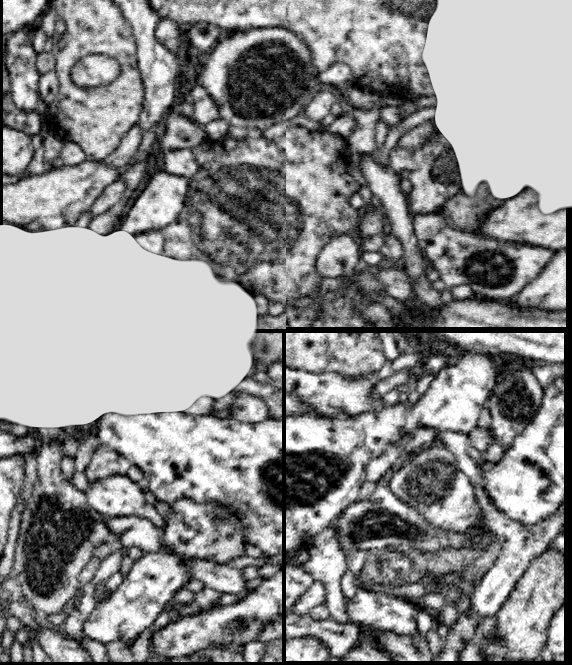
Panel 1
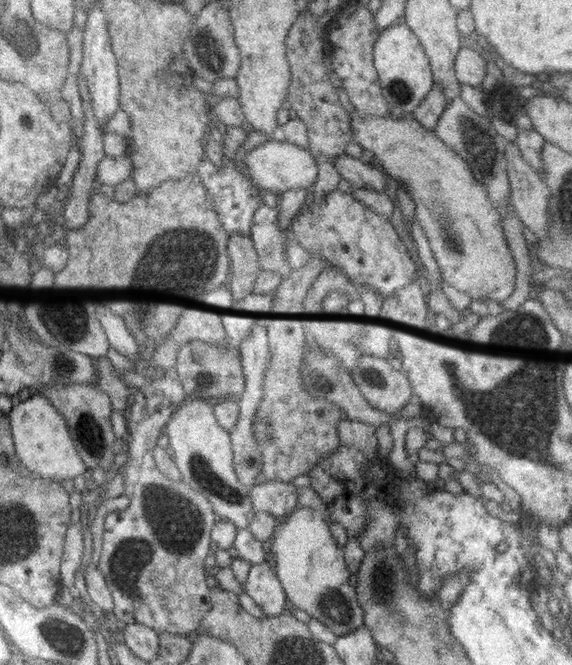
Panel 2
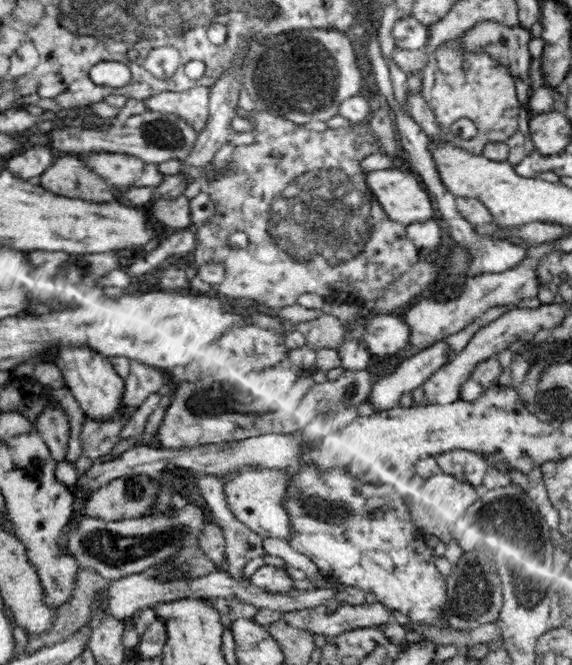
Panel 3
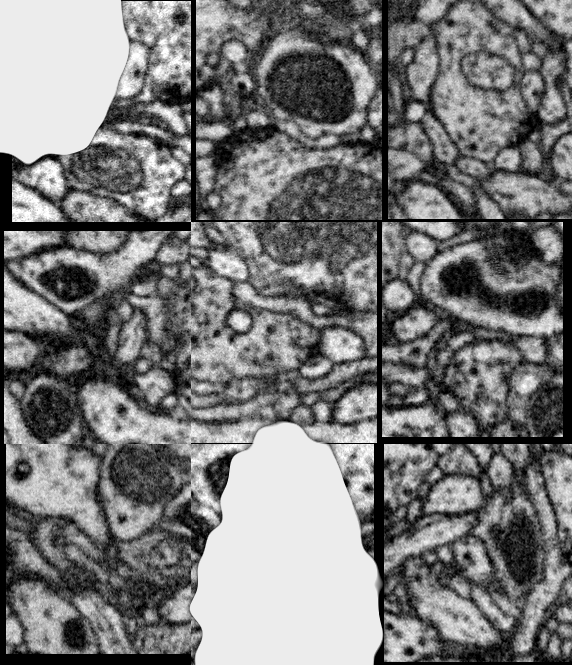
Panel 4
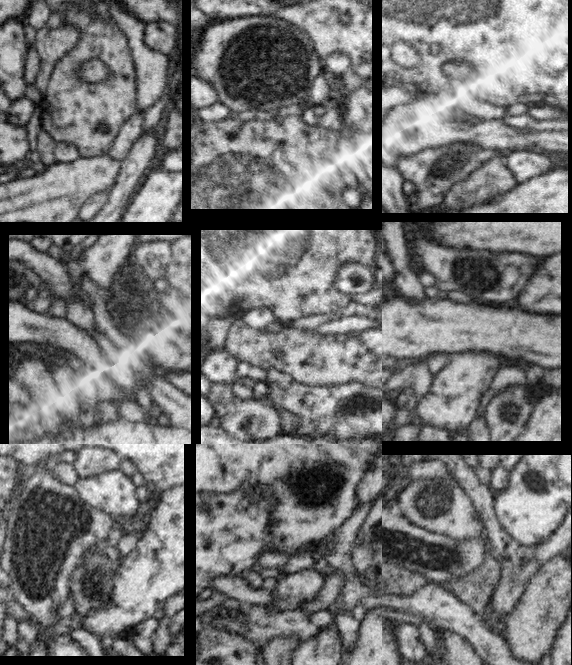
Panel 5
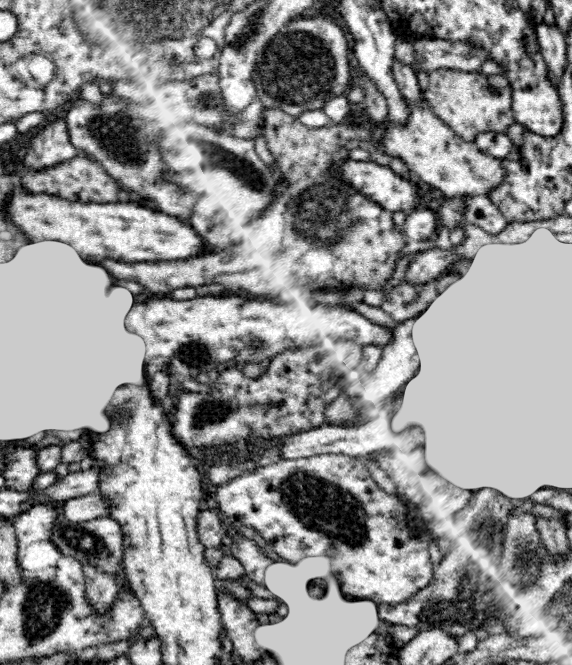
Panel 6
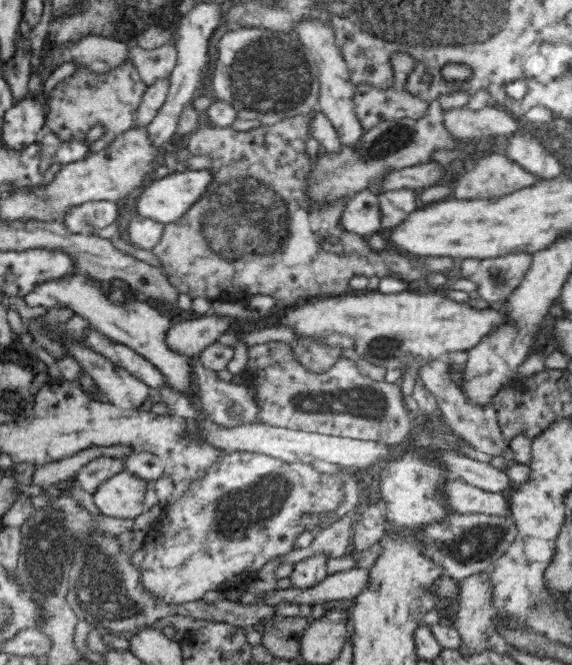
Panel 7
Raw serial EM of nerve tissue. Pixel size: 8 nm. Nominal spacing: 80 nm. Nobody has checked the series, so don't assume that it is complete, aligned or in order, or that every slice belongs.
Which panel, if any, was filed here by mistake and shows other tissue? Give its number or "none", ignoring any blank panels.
2

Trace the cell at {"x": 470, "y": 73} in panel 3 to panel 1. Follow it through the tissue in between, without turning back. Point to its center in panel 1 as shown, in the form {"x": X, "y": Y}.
{"x": 97, "y": 119}

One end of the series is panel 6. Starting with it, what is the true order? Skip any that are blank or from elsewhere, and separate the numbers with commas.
6, 7, 3, 5, 1, 4

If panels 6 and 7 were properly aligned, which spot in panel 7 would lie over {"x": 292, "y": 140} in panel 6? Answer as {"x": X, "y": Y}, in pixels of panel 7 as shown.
{"x": 275, "y": 145}

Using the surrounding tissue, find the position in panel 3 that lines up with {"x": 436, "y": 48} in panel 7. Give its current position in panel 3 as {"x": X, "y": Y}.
{"x": 130, "y": 45}

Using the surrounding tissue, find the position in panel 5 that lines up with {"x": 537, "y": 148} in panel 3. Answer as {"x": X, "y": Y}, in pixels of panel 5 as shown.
{"x": 25, "y": 148}

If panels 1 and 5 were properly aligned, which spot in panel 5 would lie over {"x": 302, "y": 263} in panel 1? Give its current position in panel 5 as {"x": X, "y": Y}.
{"x": 313, "y": 279}

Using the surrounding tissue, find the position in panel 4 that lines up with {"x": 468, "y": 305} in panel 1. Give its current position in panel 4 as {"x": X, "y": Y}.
{"x": 100, "y": 320}

